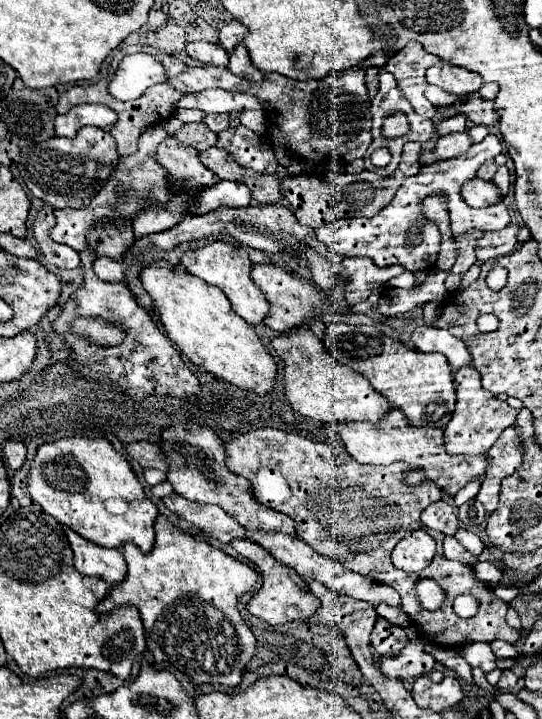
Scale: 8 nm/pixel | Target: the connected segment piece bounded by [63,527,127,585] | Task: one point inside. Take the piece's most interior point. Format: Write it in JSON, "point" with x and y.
{"point":[90,559]}

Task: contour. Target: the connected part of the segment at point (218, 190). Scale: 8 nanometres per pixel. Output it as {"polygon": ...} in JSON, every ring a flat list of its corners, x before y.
{"polygon":[[219,181,215,187,207,187,199,193,197,205,191,209,195,215,205,215,219,207,247,207,253,195,249,187,235,181]]}

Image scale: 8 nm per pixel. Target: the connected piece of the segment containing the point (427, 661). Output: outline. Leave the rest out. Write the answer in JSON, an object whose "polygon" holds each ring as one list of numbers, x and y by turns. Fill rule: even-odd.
{"polygon":[[409,641,403,651,397,655,385,655,379,663,383,675,395,677,395,679,417,679,425,673,431,673,435,667,435,659,431,653,425,651,421,641]]}

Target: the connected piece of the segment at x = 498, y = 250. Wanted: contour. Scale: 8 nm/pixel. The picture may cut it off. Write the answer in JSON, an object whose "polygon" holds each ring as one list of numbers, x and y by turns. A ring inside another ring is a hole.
{"polygon":[[513,223,503,227,503,229,499,229,499,231,487,231,483,235,483,239,479,241,477,259,481,263,485,263,489,259,509,255,517,245,517,231,519,231,519,227,513,225]]}

